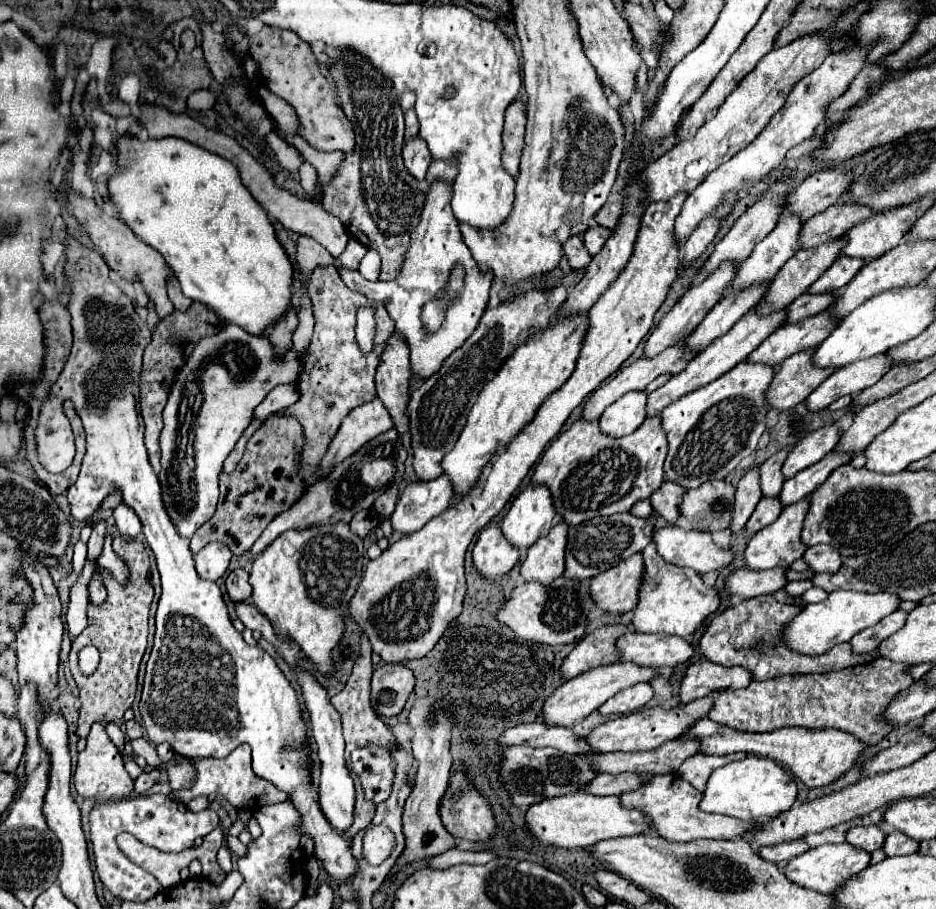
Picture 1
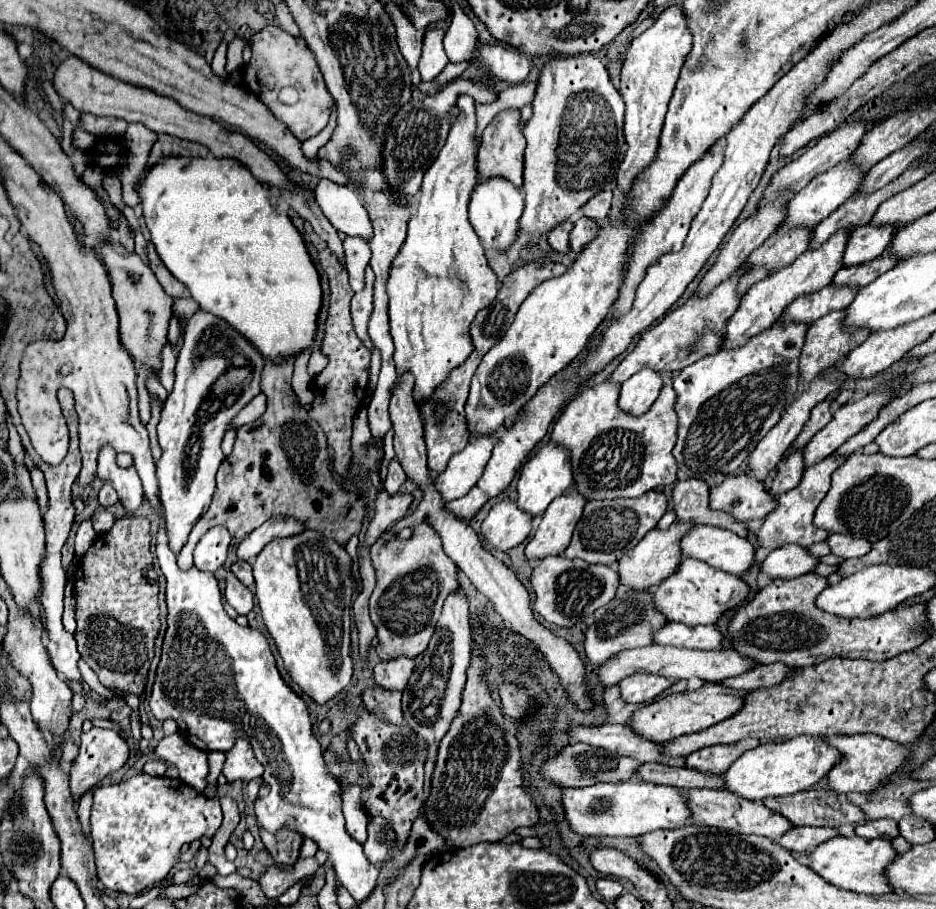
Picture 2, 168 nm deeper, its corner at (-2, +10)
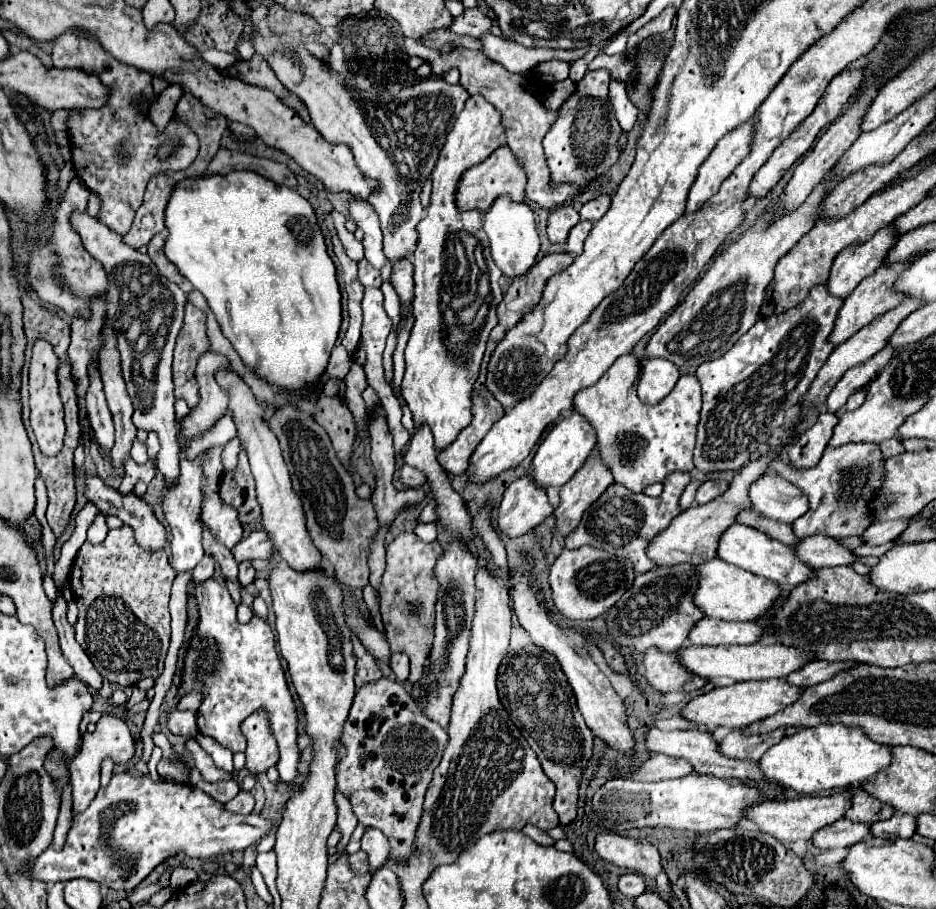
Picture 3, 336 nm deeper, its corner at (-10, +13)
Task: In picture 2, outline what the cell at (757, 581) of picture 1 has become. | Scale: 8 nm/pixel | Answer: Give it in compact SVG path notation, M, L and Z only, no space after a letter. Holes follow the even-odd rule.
M789 545L771 551L761 563L761 573L767 573L773 579L793 579L805 575L817 567L819 559L809 553L805 547Z

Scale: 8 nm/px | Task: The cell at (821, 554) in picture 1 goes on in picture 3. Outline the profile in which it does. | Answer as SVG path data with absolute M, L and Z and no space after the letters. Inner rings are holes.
M909 520L905 522L885 522L885 524L871 524L865 532L863 532L863 542L869 546L879 546L879 544L887 544L891 540L895 540L897 534L901 534L905 530L905 526L909 524Z

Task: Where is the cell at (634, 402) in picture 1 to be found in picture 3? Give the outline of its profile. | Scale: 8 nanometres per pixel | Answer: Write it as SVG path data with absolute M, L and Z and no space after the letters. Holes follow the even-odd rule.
M665 358L647 360L641 368L637 394L645 404L659 404L679 380L677 366Z

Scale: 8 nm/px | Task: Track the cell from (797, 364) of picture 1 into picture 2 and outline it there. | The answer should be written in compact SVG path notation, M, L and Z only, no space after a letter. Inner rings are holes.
M831 311L809 327L799 363L801 383L811 381L823 369L833 367L839 359L843 361L849 351L859 347L869 337L869 331L845 335L845 331L841 331L841 323L845 323L845 311Z

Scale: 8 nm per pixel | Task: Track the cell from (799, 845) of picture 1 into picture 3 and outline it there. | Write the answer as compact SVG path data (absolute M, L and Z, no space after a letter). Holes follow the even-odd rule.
M837 820L835 824L829 824L821 830L817 830L811 838L811 844L821 850L847 848L849 844L855 844L855 842L867 838L869 834L871 834L869 824L851 822L851 820Z

